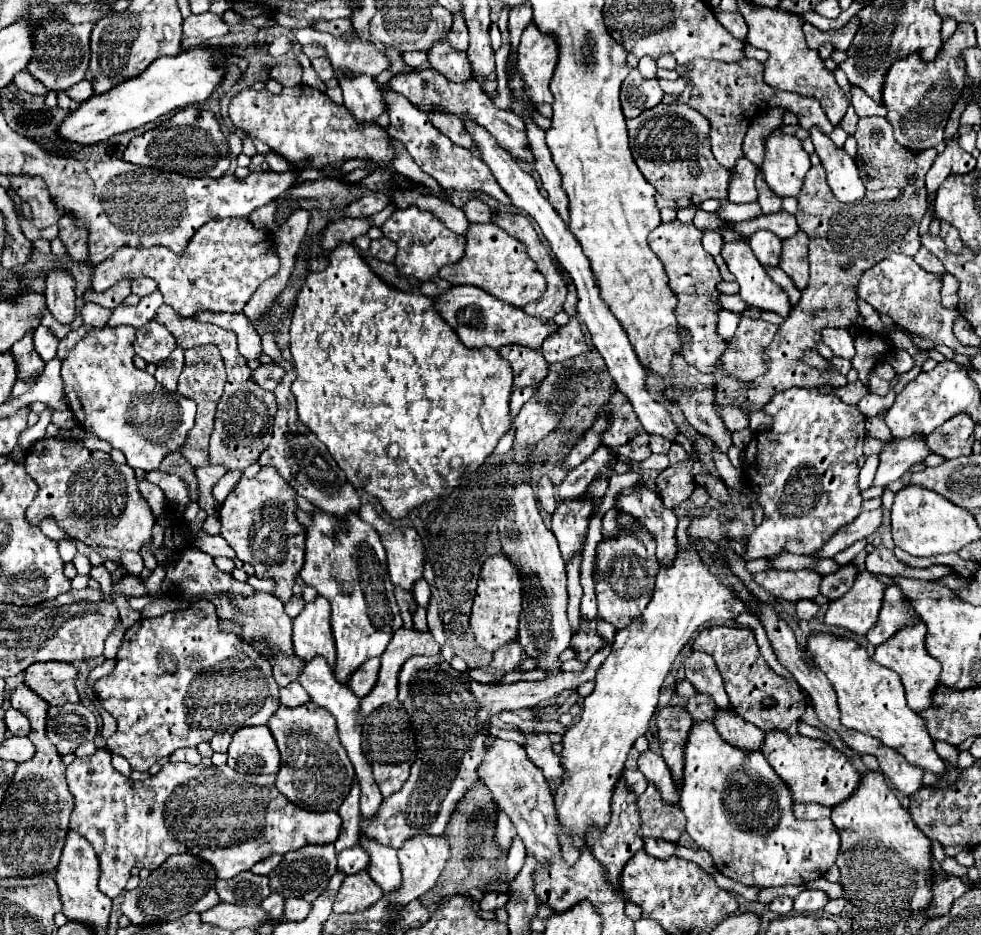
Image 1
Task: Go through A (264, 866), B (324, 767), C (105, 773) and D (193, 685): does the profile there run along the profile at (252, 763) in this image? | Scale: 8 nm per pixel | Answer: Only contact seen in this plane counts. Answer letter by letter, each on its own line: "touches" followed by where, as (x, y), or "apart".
A: apart
B: touches (277, 747)
C: touches (248, 773)
D: touches (249, 726)

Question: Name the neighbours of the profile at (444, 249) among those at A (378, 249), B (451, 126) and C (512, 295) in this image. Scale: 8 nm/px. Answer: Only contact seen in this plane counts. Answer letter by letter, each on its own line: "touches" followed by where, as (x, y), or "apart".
A: touches (395, 244)
B: apart
C: touches (457, 261)

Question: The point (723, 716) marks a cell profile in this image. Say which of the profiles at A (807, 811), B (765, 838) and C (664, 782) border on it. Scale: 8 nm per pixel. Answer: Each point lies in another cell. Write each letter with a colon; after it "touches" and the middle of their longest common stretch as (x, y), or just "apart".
A: apart
B: touches (731, 743)
C: apart

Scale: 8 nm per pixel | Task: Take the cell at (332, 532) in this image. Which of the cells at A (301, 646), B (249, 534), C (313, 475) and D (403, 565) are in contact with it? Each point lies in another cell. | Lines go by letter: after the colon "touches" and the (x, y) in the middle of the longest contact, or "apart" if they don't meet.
A: touches (331, 627)
B: touches (304, 551)
C: touches (333, 513)
D: touches (380, 543)

